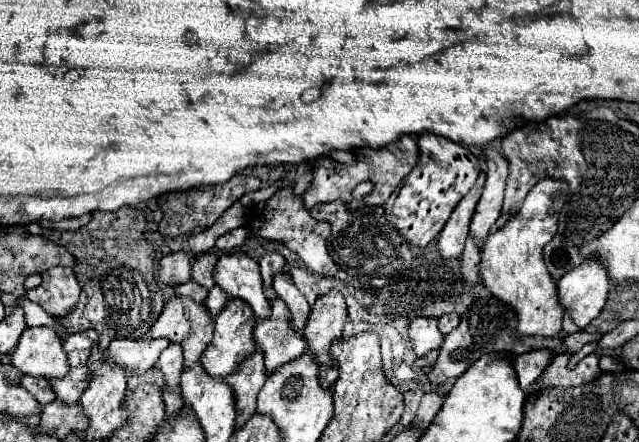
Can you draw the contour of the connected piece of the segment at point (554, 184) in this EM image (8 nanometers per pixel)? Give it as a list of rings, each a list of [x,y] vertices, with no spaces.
[[[539,180],[523,200],[519,212],[503,228],[489,234],[481,248],[481,278],[485,288],[499,300],[511,304],[519,318],[519,334],[555,336],[561,330],[563,310],[557,302],[557,284],[543,262],[543,246],[557,232],[557,216],[565,204],[565,180]]]

